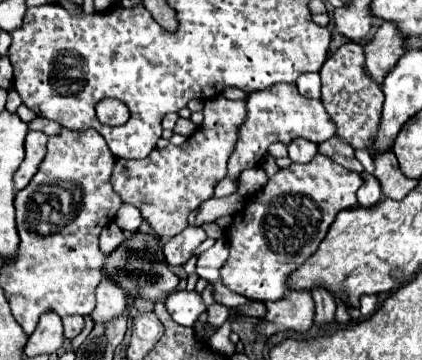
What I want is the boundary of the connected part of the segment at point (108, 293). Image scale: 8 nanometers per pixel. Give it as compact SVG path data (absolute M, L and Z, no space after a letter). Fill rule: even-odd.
M103 278L97 286L97 308L93 310L93 322L107 322L109 318L125 310L125 292L111 278Z

